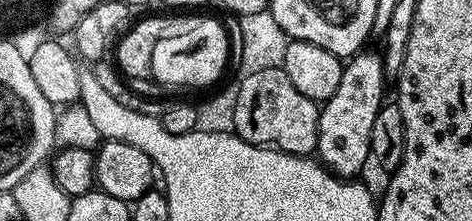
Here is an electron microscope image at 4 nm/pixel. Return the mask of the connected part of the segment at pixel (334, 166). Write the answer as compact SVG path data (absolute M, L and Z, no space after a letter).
M361 51L347 58L342 71L342 83L338 83L338 91L323 102L318 119L318 143L315 156L321 165L330 173L345 179L356 179L361 176L364 164L369 164L370 127L374 127L374 119L381 105L385 104L384 58L379 52Z

